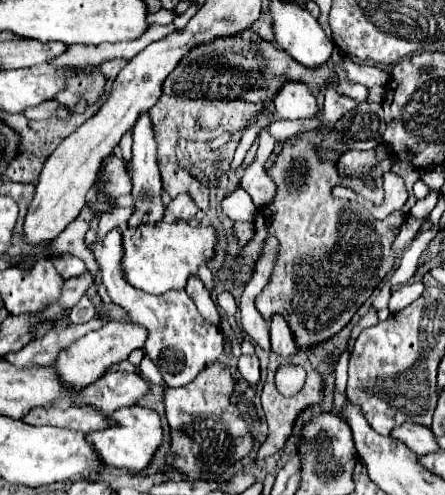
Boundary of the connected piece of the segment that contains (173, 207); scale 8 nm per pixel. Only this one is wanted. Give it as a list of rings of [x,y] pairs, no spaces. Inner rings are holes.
[[[180,193],[176,199],[170,201],[170,205],[166,209],[172,211],[176,215],[176,219],[184,219],[184,221],[194,219],[194,215],[198,211],[198,207],[194,205],[194,199],[188,193]]]

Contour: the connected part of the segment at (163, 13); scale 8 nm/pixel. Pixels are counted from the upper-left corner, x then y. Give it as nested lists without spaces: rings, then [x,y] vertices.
[[[160,9],[160,11],[152,13],[152,15],[148,15],[148,23],[150,23],[150,25],[154,25],[154,23],[168,25],[168,23],[172,23],[176,17],[178,17],[178,15],[176,15],[176,11],[170,11],[170,9]]]

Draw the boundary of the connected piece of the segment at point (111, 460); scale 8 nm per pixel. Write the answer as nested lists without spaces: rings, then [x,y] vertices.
[[[136,405],[136,407],[126,407],[112,413],[112,419],[116,419],[114,427],[94,431],[92,435],[88,435],[88,439],[92,439],[92,445],[100,451],[100,455],[108,459],[108,465],[128,469],[130,473],[144,473],[162,445],[164,429],[160,425],[160,415],[154,409]]]

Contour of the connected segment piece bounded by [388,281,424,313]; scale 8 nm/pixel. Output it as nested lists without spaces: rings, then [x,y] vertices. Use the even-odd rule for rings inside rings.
[[[416,281],[416,283],[406,283],[398,289],[392,291],[392,297],[390,297],[390,313],[396,313],[400,309],[404,309],[406,305],[410,305],[412,301],[416,301],[424,291],[424,283]]]

